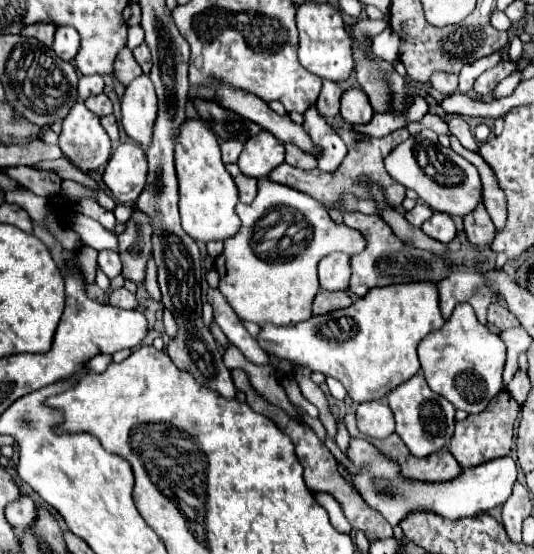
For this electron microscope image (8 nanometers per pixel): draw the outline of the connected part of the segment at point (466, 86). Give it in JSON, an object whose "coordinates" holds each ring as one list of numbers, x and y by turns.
{"coordinates":[[494,51,492,55,488,55,488,57,484,57,484,59,478,59,478,61,468,63,468,65,464,65,464,67,462,67,462,73,459,74,458,78,458,89,460,89,460,93,470,91,472,89,472,85,474,85,474,81,476,81,476,77,478,77,480,73,484,73,486,69,490,69,490,67,494,67,494,65,498,65,498,63,500,63,500,61,496,59,496,53,498,53,498,57,500,57,500,61,502,61,502,59,504,59,502,51]]}

